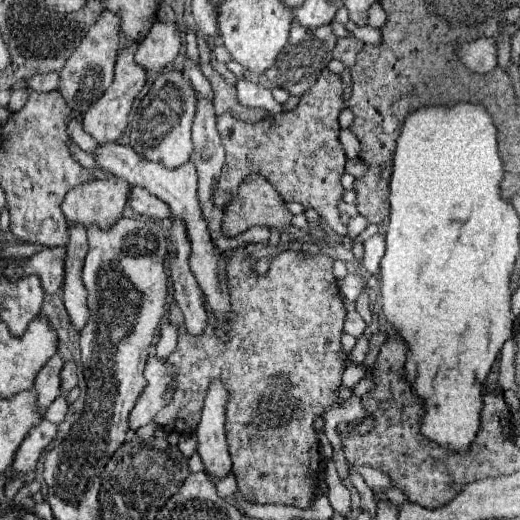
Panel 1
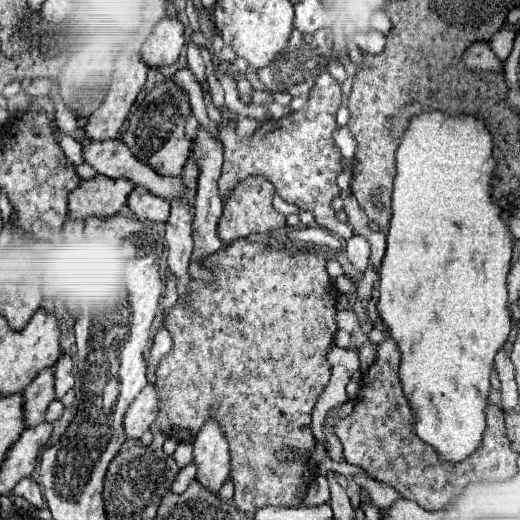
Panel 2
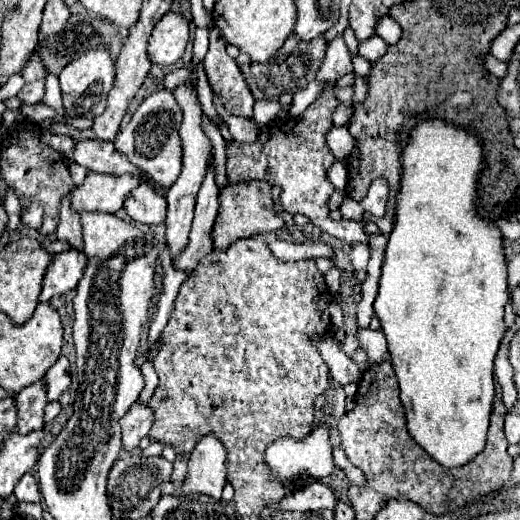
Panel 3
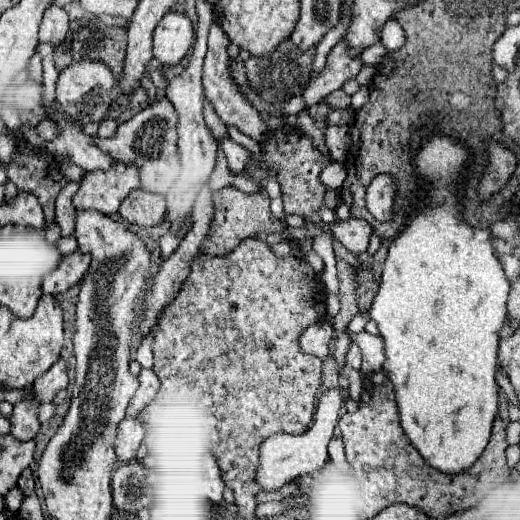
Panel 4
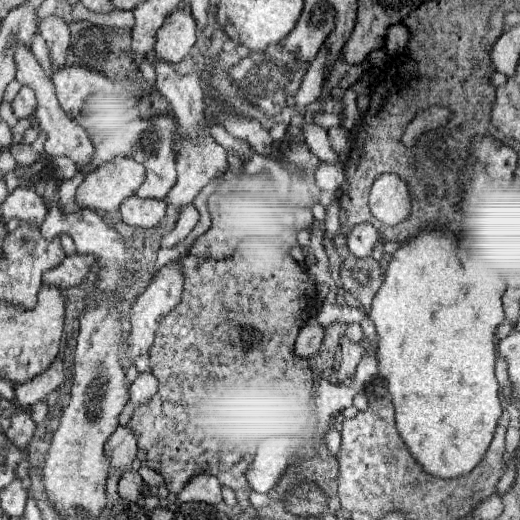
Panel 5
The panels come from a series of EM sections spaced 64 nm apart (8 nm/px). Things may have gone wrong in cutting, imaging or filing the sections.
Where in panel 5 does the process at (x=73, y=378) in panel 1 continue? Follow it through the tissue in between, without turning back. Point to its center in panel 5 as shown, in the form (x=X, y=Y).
(x=34, y=392)

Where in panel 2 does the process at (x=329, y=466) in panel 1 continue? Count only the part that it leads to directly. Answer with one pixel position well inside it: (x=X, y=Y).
(x=340, y=501)

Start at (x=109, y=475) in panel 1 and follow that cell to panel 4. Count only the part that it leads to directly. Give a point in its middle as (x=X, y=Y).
(x=133, y=484)

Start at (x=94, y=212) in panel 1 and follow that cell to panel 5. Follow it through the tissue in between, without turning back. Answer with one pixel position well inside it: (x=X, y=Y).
(x=108, y=188)

